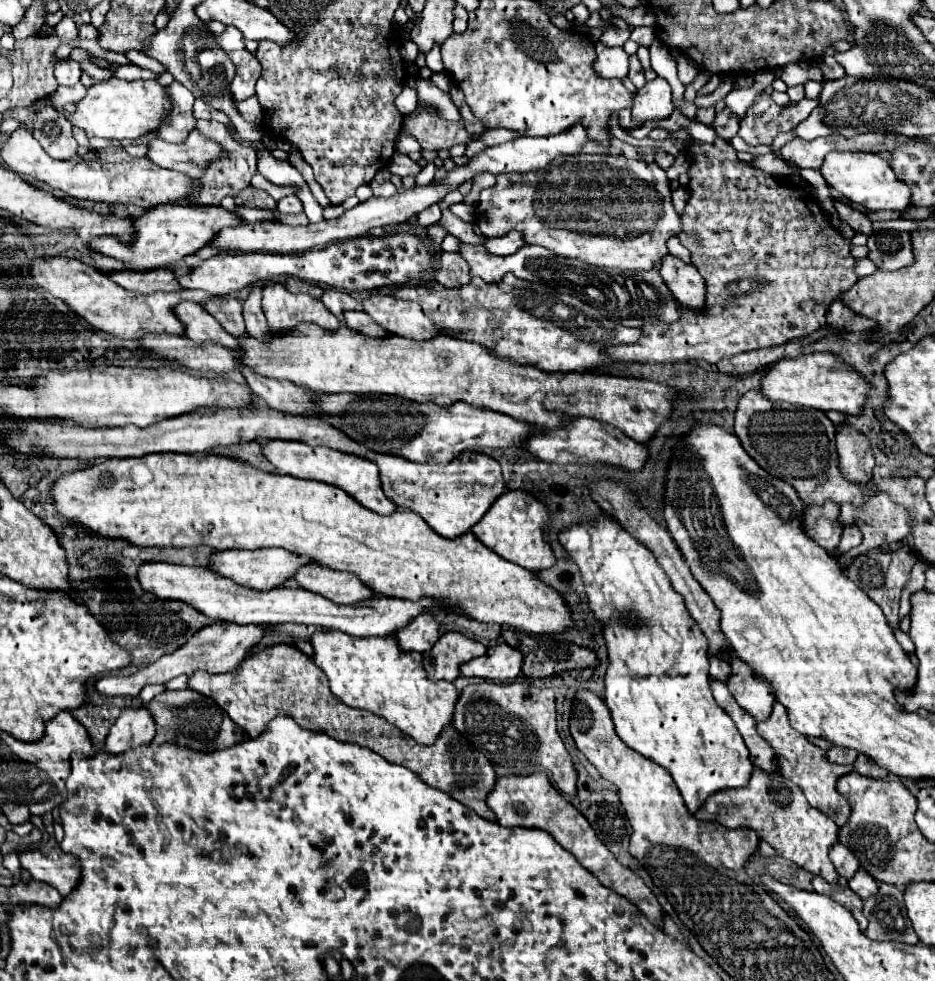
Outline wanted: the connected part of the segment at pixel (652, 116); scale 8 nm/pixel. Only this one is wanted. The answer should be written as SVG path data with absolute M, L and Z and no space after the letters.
M654 78L644 84L642 90L634 96L632 106L632 120L646 122L646 120L662 120L672 114L672 100L670 100L670 84L664 78Z

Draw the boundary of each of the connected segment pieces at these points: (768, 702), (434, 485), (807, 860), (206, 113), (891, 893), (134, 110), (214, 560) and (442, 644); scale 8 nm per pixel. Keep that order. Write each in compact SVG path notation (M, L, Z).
M736 656L730 660L732 664L732 674L726 678L726 686L730 694L736 698L736 702L750 712L756 722L762 722L770 716L772 704L774 704L774 694L770 692L770 686L766 682L758 682L754 676L750 676L750 668L738 660Z
M368 452L362 458L374 462L380 468L380 480L382 480L382 488L384 494L400 508L408 508L412 512L416 512L418 516L424 518L424 522L428 522L428 526L438 532L444 538L456 538L464 532L468 532L492 506L492 502L504 492L504 480L502 480L502 472L500 472L500 464L492 458L468 458L468 454L460 454L462 458L456 458L458 462L450 462L450 464L458 464L456 470L432 470L428 472L426 468L422 468L420 464L402 458L402 456L394 456L394 454L376 454L376 452Z
M754 768L748 786L718 790L718 794L710 794L706 798L702 810L694 812L698 820L714 820L728 828L746 826L758 832L762 840L766 840L780 856L792 860L804 870L822 876L826 882L836 882L838 872L828 858L828 848L838 840L838 826L820 810L812 808L806 802L806 796L798 786L794 786L780 772L764 772Z
M196 100L194 102L194 116L196 118L208 118L208 120L218 120L218 122L222 122L222 124L228 124L230 120L222 114L222 112L218 112L218 110L214 110L210 104L206 104L204 100Z
M886 882L878 884L878 894L864 900L864 916L868 918L868 928L864 934L872 940L918 944L918 936L906 916L902 890Z
M120 78L98 80L88 88L86 96L76 104L74 112L62 112L72 126L78 126L86 132L88 138L116 138L116 140L136 140L142 134L156 130L162 116L170 108L164 86L156 80L134 80L126 82Z
M226 550L226 552L214 552L210 556L210 568L222 574L224 578L230 578L232 582L238 582L240 586L246 588L256 588L256 590L270 590L280 584L284 584L288 578L294 576L294 572L310 562L308 558L298 558L296 554L288 554L286 550Z
M446 632L430 652L424 654L424 668L432 680L454 680L460 672L458 666L476 656L482 656L486 646L466 638L460 632Z

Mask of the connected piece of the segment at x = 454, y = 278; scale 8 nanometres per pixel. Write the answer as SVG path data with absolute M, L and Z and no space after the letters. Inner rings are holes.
M444 252L438 256L438 270L434 270L434 278L446 288L464 286L470 280L468 264L462 260L460 254Z

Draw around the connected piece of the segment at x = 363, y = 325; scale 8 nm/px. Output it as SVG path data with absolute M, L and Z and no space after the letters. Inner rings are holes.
M350 310L350 312L344 312L344 320L346 320L346 326L360 332L360 334L366 334L368 338L382 338L382 336L388 336L388 332L384 328L380 328L366 312L356 312L356 310Z

